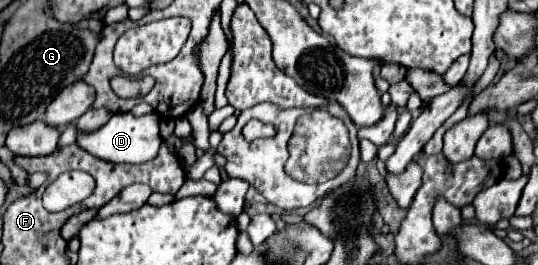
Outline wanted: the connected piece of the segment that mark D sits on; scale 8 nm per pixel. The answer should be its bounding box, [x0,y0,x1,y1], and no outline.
[77,112,163,164]

